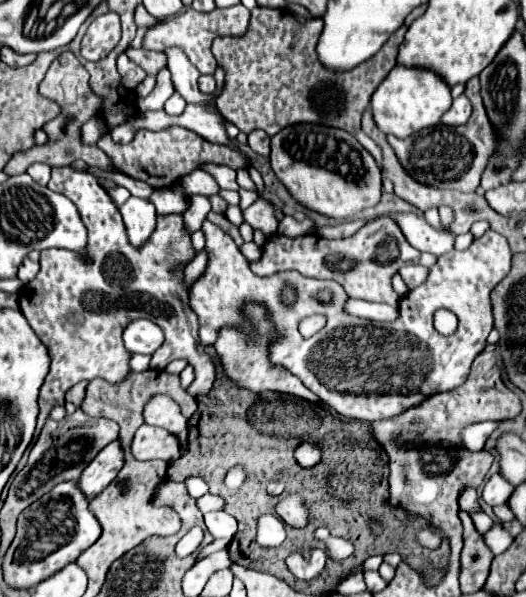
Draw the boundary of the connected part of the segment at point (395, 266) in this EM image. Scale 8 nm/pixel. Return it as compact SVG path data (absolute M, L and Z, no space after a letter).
M377 217L367 221L355 235L345 239L323 239L315 235L301 235L289 239L283 235L273 235L263 245L261 259L251 263L251 269L257 275L273 275L277 271L297 269L305 277L337 281L345 289L345 293L353 299L397 305L397 293L391 289L389 279L407 261L413 261L417 257L419 265L423 267L431 267L437 261L433 255L421 253L415 247L411 247L401 227L391 217Z

